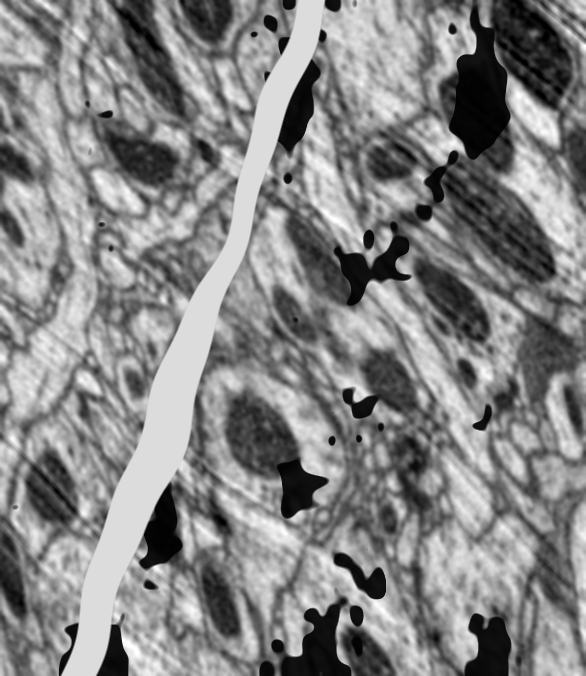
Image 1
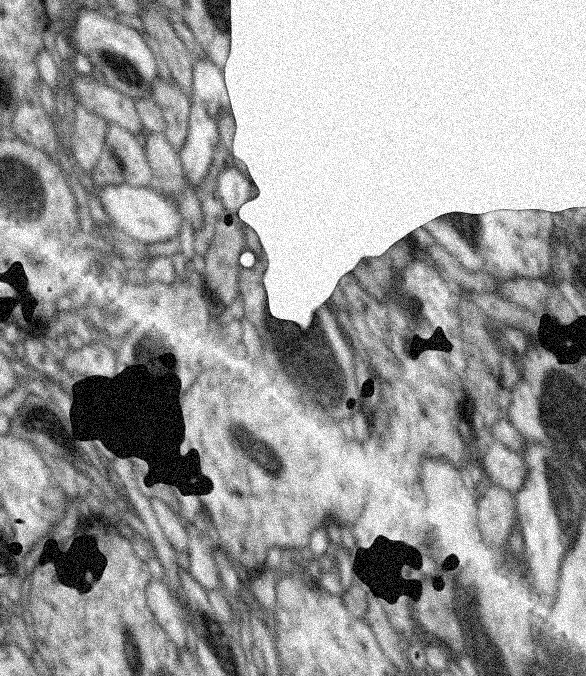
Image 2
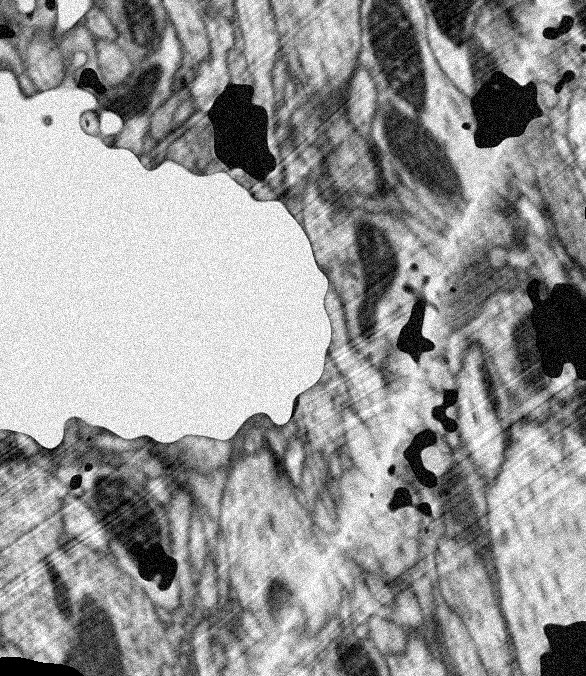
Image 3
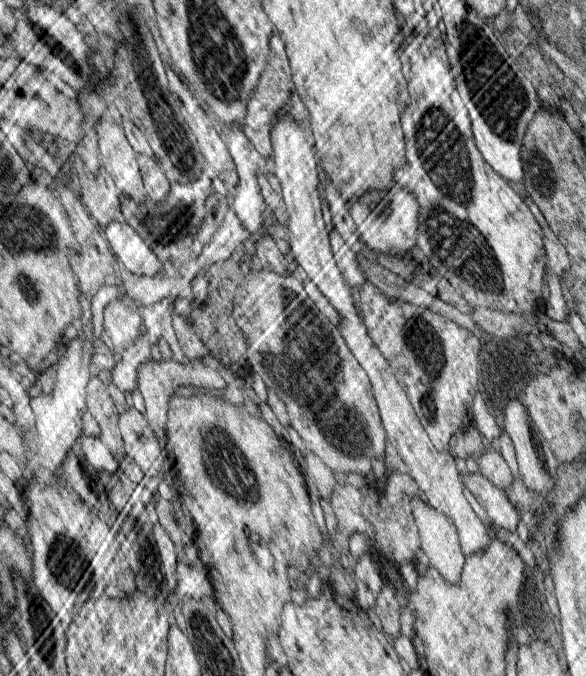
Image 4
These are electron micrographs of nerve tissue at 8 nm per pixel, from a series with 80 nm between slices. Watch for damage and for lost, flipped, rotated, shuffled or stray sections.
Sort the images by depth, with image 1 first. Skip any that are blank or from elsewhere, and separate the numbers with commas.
1, 4, 3, 2

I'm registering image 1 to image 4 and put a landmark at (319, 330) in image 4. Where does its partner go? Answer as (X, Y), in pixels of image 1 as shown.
(327, 263)

